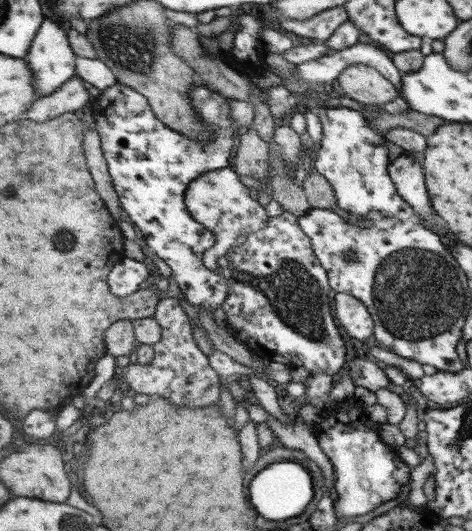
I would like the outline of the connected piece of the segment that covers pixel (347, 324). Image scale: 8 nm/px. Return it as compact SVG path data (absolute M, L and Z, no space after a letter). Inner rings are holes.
M336 292L334 298L338 322L349 336L365 341L376 333L376 323L366 303L350 293Z

